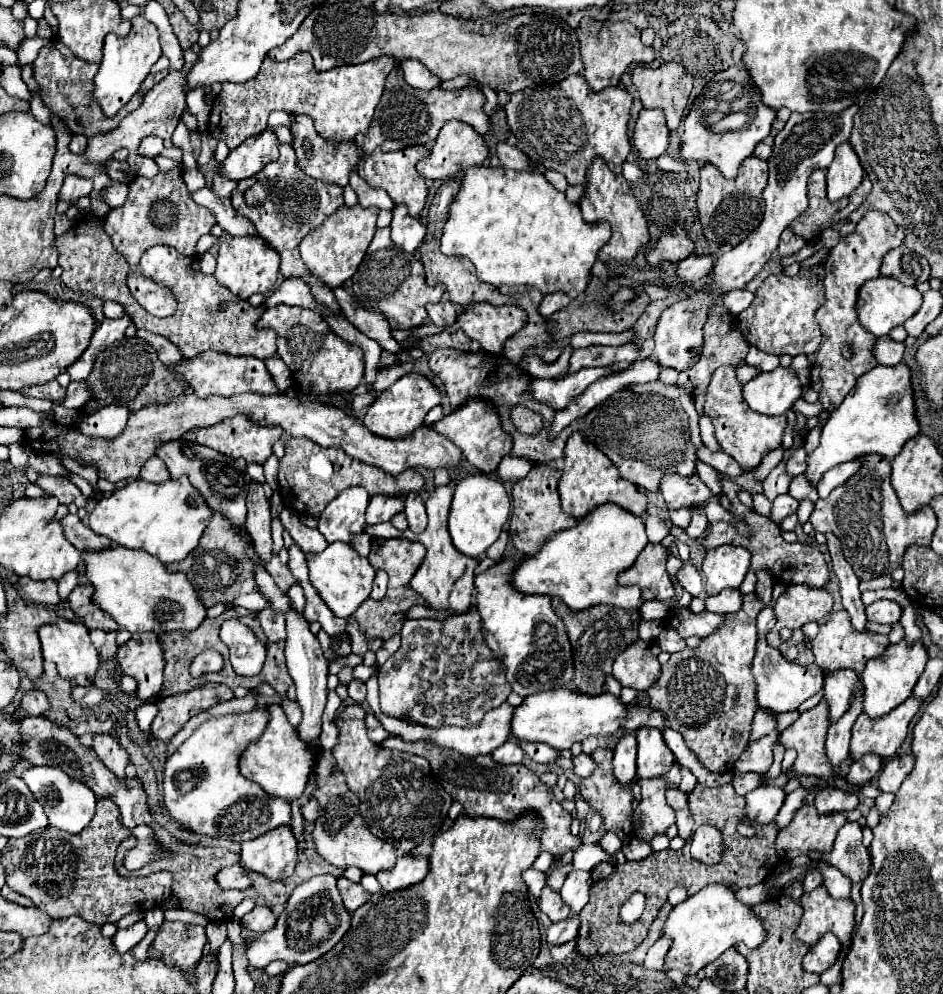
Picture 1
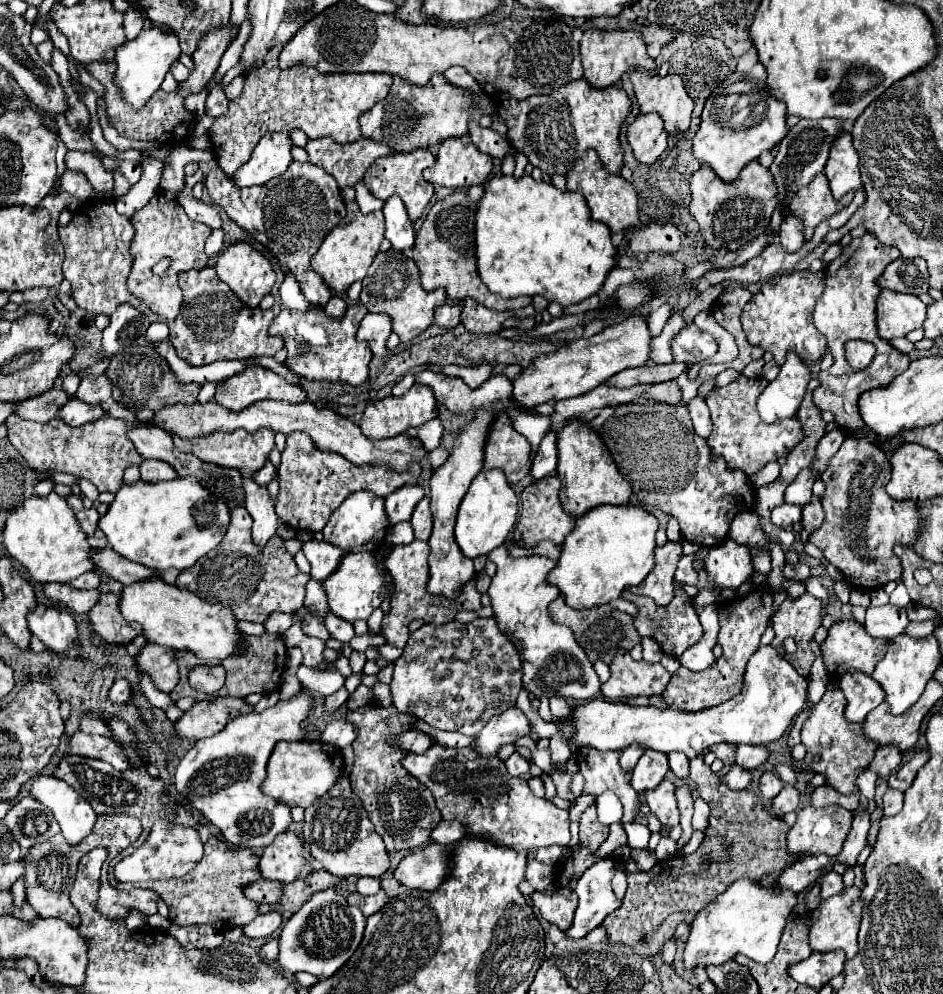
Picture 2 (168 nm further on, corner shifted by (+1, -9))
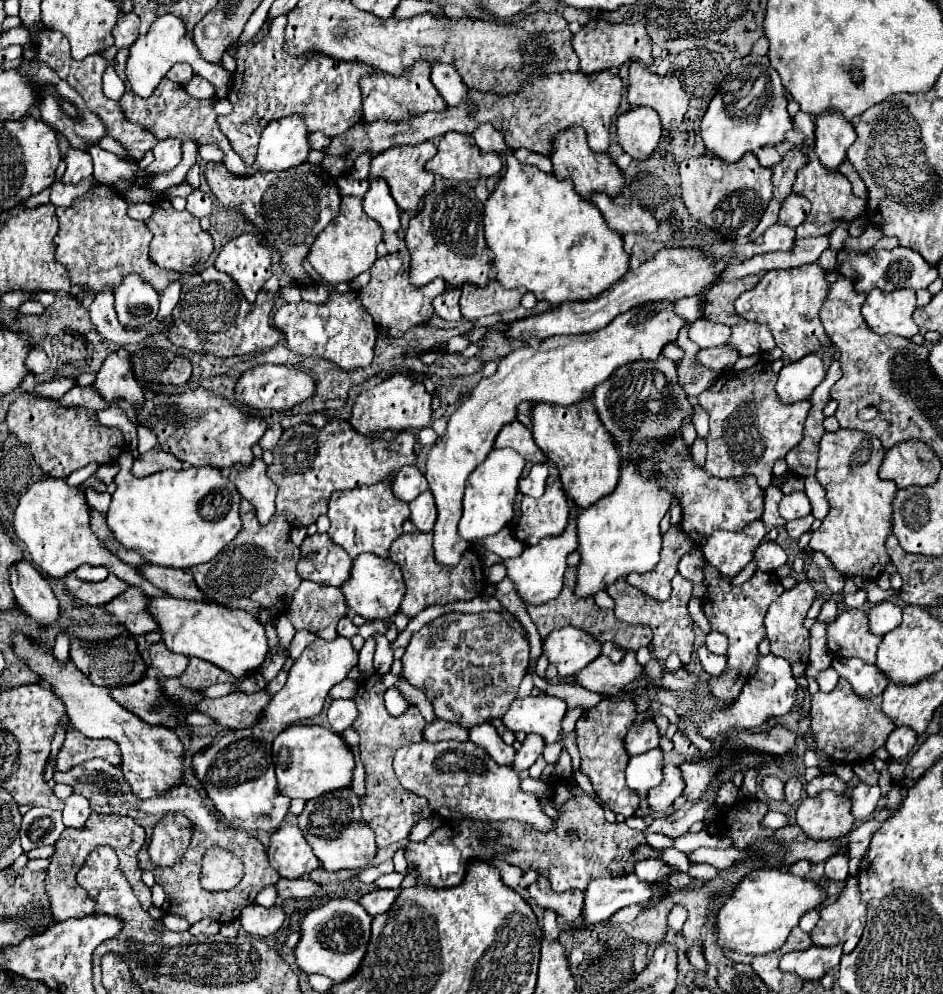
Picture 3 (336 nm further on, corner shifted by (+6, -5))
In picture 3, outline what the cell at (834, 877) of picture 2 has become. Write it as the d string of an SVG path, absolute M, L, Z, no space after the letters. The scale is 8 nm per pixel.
M833 855L833 857L829 857L827 861L825 861L825 877L829 877L831 881L835 881L835 883L841 883L841 881L845 881L847 879L847 857L845 855Z

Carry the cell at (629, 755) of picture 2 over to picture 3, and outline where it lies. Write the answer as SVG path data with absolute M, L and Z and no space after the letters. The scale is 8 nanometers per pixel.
M649 723L649 727L643 727L641 731L629 729L629 733L625 737L625 749L627 749L629 757L647 753L655 747L659 747L659 735L657 735L655 723Z

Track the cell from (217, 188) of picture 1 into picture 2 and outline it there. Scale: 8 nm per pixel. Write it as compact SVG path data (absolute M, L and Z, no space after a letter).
M272 47L262 67L246 73L240 97L230 101L228 111L214 121L208 133L218 167L228 177L250 159L266 131L302 129L310 139L330 137L336 143L352 143L360 137L358 117L390 91L392 75L388 73L318 73L314 67L306 65L280 69L280 51L282 47Z

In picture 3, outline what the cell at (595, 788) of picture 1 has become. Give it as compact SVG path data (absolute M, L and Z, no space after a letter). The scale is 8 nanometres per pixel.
M603 699L593 709L583 711L575 725L575 743L581 753L581 773L589 777L601 801L623 817L631 817L639 807L639 795L635 791L629 791L625 783L625 767L629 757L625 755L623 739L629 731L629 719L633 719L633 715L635 703L631 699Z

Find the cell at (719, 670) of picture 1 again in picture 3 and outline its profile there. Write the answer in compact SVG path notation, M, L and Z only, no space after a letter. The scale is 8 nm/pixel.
M711 565L705 567L705 617L711 625L713 631L723 633L729 639L729 651L727 651L727 665L719 677L709 675L707 677L707 687L711 695L719 701L731 701L741 693L741 687L749 679L751 667L755 665L759 653L757 645L765 637L765 627L763 619L769 609L769 605L785 591L777 579L775 573L761 573L757 571L749 581L745 581L739 587L731 587L727 579L715 577L715 569Z

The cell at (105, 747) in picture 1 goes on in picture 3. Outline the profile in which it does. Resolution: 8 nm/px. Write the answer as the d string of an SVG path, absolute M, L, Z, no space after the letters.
M75 729L67 731L67 739L57 753L57 771L69 771L75 765L81 765L87 759L101 757L111 765L121 763L119 747L109 739L89 739Z

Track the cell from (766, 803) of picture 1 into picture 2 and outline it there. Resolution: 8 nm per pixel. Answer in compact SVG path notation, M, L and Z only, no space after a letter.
M784 785L784 789L780 791L780 795L776 795L772 799L772 811L776 815L786 815L790 811L796 811L800 803L800 793L794 785Z

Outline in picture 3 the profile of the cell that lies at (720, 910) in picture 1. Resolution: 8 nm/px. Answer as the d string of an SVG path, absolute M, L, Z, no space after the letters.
M755 869L745 875L737 889L729 895L723 907L715 913L715 943L725 951L739 951L745 955L765 955L777 951L789 931L799 923L799 917L815 909L825 897L817 881L795 877L781 869Z

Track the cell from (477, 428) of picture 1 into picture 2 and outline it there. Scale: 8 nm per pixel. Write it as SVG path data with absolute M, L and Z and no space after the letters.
M502 413L488 435L484 449L484 471L502 469L510 483L522 481L530 471L532 447L524 435L514 431L510 417Z

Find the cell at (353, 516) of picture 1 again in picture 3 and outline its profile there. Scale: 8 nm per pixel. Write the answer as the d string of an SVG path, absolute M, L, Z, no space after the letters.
M377 483L373 487L357 487L351 491L335 491L329 501L331 529L329 537L341 545L351 557L359 553L375 553L379 557L389 555L391 543L403 533L401 525L409 519L409 505L401 505L391 491L391 483Z

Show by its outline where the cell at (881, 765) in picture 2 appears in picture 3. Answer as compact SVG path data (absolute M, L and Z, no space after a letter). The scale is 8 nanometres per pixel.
M897 727L887 737L885 749L893 761L903 761L911 753L915 743L917 743L917 735L913 735L913 731L909 731L909 727Z

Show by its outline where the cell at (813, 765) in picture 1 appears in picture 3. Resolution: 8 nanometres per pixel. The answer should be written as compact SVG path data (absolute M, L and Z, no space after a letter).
M839 679L837 687L829 693L811 695L811 735L817 749L833 761L853 763L863 761L885 745L885 739L893 731L893 723L881 715L881 697L857 699L845 679Z

